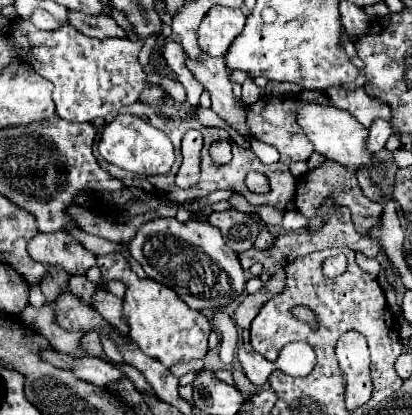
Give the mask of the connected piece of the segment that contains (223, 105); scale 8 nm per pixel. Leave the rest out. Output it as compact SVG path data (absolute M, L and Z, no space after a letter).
M206 52L200 54L198 60L190 60L186 54L186 68L194 74L194 78L208 90L212 96L212 110L222 116L238 134L244 134L252 138L246 126L246 108L234 100L232 94L232 82L228 80L224 58L206 56Z

